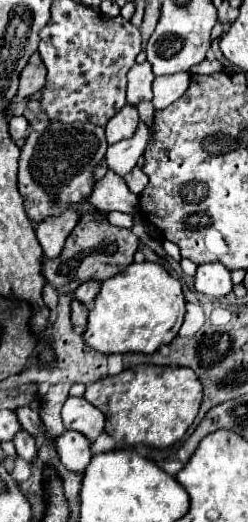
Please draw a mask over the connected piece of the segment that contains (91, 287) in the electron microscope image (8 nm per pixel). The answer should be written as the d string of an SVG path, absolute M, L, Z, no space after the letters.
M84 282L84 284L80 284L78 288L76 288L76 292L74 292L74 296L76 296L76 300L80 300L86 308L92 308L92 304L94 304L94 296L98 294L98 288L100 288L100 282Z

